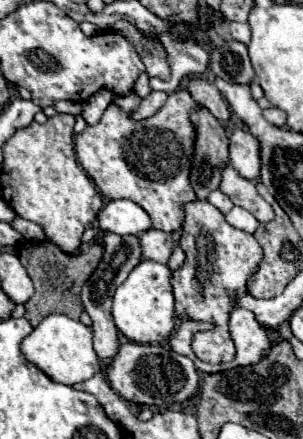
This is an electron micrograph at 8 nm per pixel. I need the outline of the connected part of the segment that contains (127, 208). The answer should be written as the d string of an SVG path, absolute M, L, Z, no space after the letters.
M110 200L98 212L98 228L102 232L112 234L132 234L140 236L140 232L148 232L152 228L150 216L132 200Z

